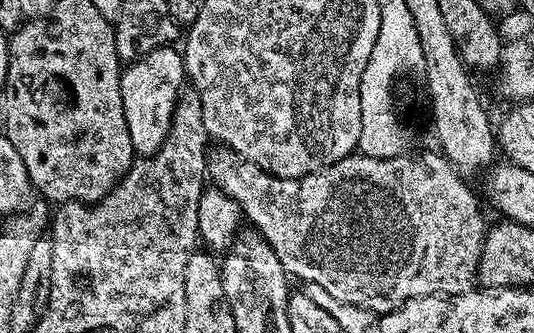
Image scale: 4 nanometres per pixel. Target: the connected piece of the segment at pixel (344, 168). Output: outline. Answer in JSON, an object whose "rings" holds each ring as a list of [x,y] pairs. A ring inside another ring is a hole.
{"rings":[[[212,148],[208,152],[207,177],[215,189],[226,192],[240,205],[241,215],[248,218],[251,225],[267,240],[270,248],[274,248],[274,256],[282,260],[282,268],[293,279],[301,278],[304,284],[318,284],[318,288],[323,288],[334,296],[342,304],[357,306],[363,310],[369,310],[373,316],[383,316],[392,310],[397,310],[402,304],[406,304],[415,298],[422,296],[434,296],[443,294],[451,296],[454,294],[464,294],[467,290],[473,289],[477,285],[480,272],[480,257],[484,247],[484,236],[486,233],[486,221],[484,214],[480,211],[480,202],[476,199],[476,194],[464,183],[465,175],[457,170],[443,153],[435,152],[428,159],[411,158],[411,153],[405,152],[397,158],[371,158],[359,152],[353,152],[322,168],[318,172],[310,172],[301,178],[275,178],[266,170],[261,170],[258,164],[247,162],[241,154],[235,154],[233,150],[227,148]]]}

